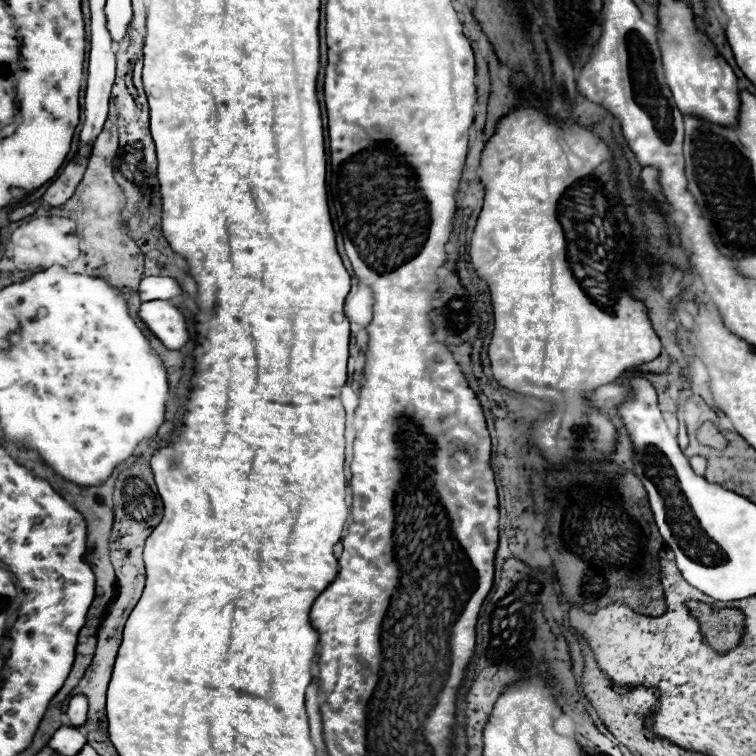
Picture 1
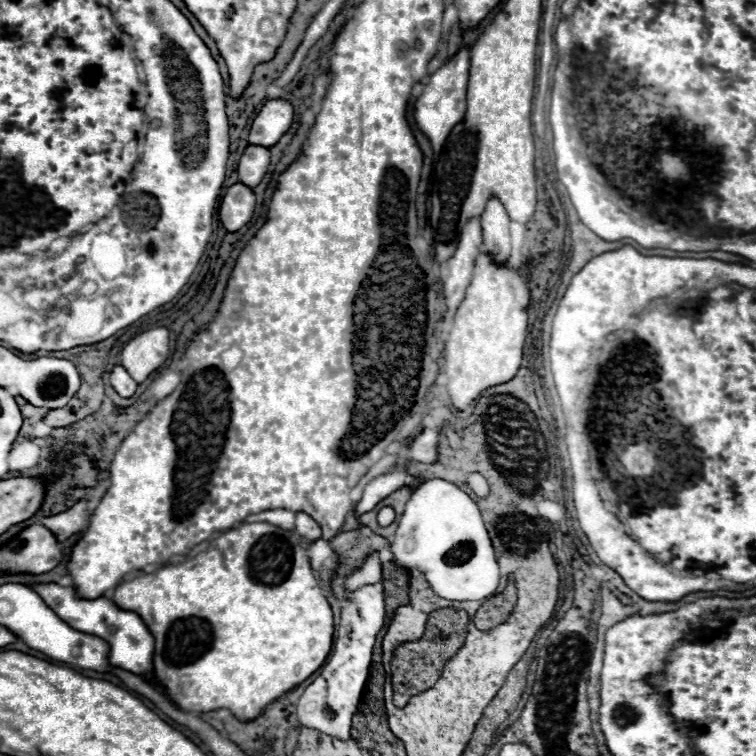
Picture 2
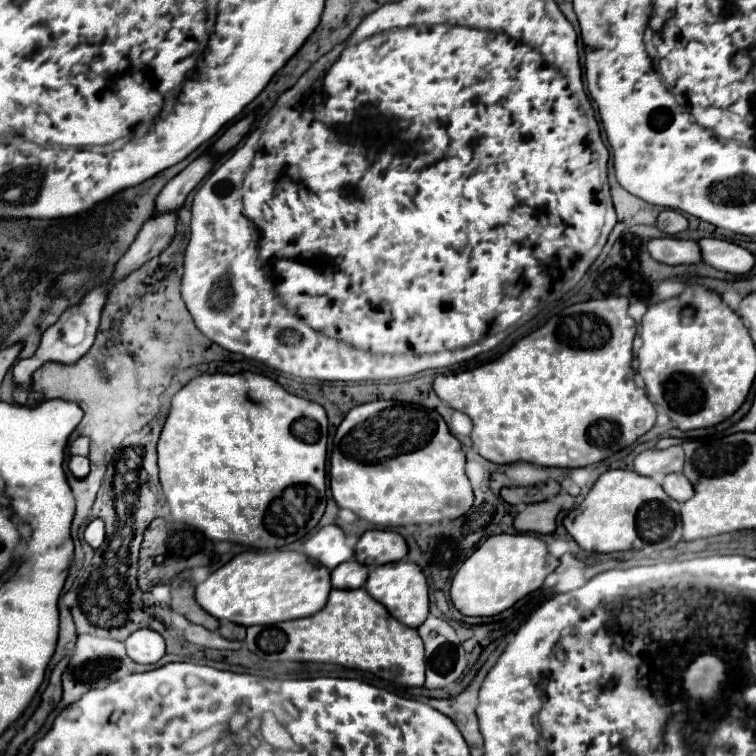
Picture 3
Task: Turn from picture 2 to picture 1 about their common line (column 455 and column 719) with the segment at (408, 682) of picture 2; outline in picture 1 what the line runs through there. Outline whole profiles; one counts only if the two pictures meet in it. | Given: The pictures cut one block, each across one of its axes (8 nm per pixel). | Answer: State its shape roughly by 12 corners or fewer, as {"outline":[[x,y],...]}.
{"outline":[[690,600],[704,642],[716,652],[744,638],[744,614]]}

